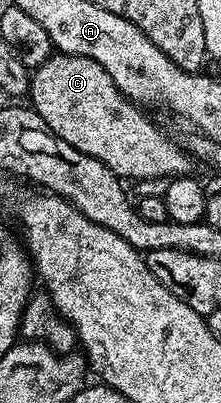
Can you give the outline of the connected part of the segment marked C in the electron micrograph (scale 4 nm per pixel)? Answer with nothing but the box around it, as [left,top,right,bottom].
[30,52,194,181]

